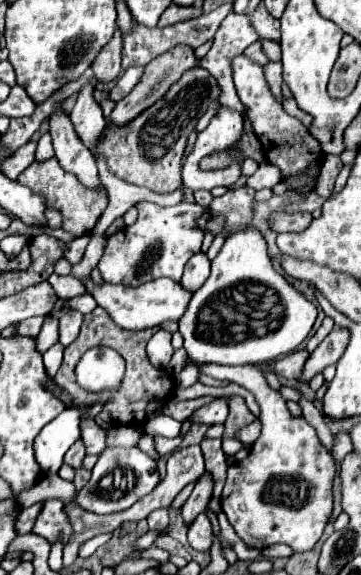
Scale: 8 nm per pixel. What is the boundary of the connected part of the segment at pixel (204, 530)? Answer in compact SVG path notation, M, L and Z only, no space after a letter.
M201 513L191 529L189 529L189 545L195 549L195 551L203 551L203 553L209 553L211 545L213 545L213 531L211 531L211 521L205 513Z

